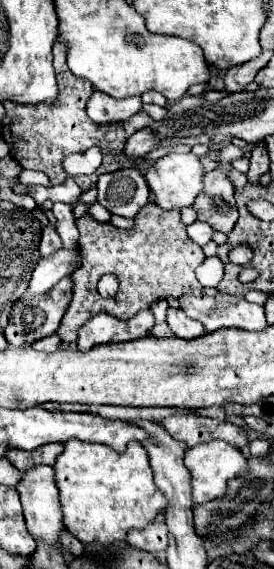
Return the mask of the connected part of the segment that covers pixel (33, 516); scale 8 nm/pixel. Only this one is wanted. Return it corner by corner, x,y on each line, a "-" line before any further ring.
38,465
36,469
30,469
24,473
22,481
16,485
22,507
24,507
24,519
26,519
26,529
36,541
44,541
48,545
60,545
60,533
66,529
62,521
62,511
60,511
60,501
58,501
58,487
54,481
54,467

